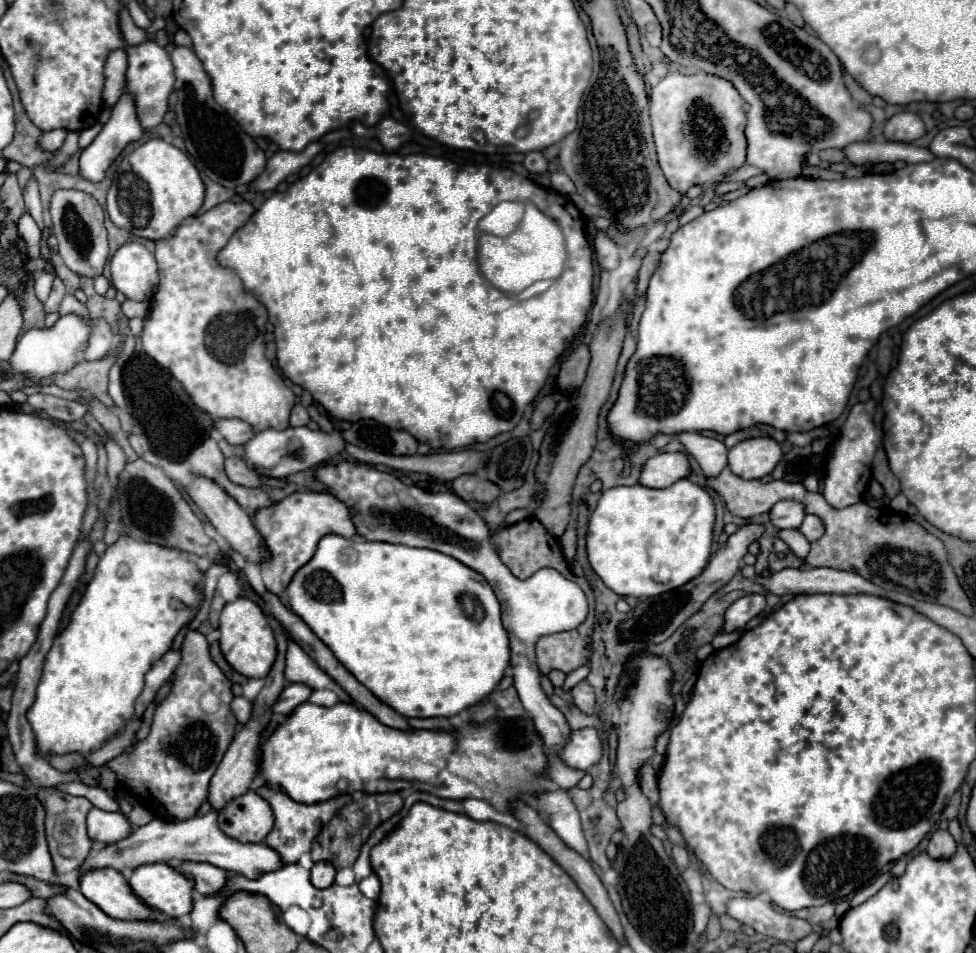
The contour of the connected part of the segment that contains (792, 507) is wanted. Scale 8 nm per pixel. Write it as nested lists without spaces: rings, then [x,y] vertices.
[[[778,501],[770,511],[770,519],[778,529],[798,529],[804,517],[806,509],[800,501]]]

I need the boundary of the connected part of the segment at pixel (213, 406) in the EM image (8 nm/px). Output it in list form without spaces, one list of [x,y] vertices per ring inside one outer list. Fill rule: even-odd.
[[[246,201],[220,203],[214,209],[196,215],[194,223],[174,229],[170,239],[156,243],[160,289],[152,299],[150,315],[144,319],[142,343],[144,351],[166,367],[182,383],[192,401],[214,419],[244,419],[254,427],[254,431],[286,429],[294,405],[294,393],[264,355],[268,321],[266,307],[242,287],[240,277],[232,269],[220,267],[216,259],[232,233],[246,225],[252,213],[254,209]],[[216,315],[220,315],[220,341],[224,341],[228,329],[240,333],[240,353],[236,353],[232,361],[220,361],[224,367],[218,367],[216,357],[212,357],[204,347],[206,327]],[[252,395],[266,395],[266,399],[256,399]]]

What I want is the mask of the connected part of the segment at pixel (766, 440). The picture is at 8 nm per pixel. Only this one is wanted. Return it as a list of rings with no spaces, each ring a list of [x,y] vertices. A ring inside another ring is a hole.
[[[750,437],[728,451],[728,467],[744,479],[762,479],[770,475],[780,459],[782,449],[772,437]]]

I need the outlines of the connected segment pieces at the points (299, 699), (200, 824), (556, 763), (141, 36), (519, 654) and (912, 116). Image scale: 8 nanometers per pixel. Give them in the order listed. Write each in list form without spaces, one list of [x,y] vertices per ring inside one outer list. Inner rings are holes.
[[[292,683],[292,685],[288,685],[288,687],[282,691],[282,695],[280,695],[278,703],[272,707],[272,711],[274,711],[274,713],[282,713],[282,715],[290,715],[300,703],[308,701],[310,693],[312,693],[312,689],[308,689],[308,685]]]
[[[210,809],[206,815],[192,817],[186,821],[164,821],[164,819],[152,819],[144,827],[138,827],[130,837],[116,841],[112,845],[106,845],[102,851],[98,851],[94,857],[88,857],[80,867],[78,875],[84,875],[92,869],[104,869],[114,867],[118,871],[122,869],[136,869],[140,865],[148,863],[178,863],[178,861],[204,861],[212,863],[220,869],[226,869],[230,873],[240,873],[248,879],[256,879],[266,871],[276,871],[282,867],[282,861],[274,849],[270,849],[266,843],[240,843],[226,833],[220,831],[217,821],[218,813]]]
[[[544,749],[546,755],[550,757],[550,765],[548,765],[548,771],[546,771],[546,777],[550,777],[558,787],[562,789],[572,789],[584,775],[586,771],[576,771],[568,765],[564,765],[558,757],[552,757],[548,749]]]
[[[124,9],[124,11],[120,13],[120,29],[122,29],[124,39],[126,39],[128,45],[140,45],[140,43],[144,43],[144,41],[150,39],[144,29],[140,29],[140,27],[134,25],[132,17],[128,15],[128,9]]]
[[[348,461],[320,467],[316,471],[316,477],[324,485],[328,485],[328,491],[332,495],[336,495],[352,509],[352,521],[356,523],[358,535],[364,535],[370,541],[402,543],[408,547],[426,547],[440,551],[478,571],[488,581],[502,605],[502,621],[510,635],[510,663],[520,701],[532,717],[536,731],[542,735],[544,745],[548,745],[552,755],[558,755],[564,749],[572,729],[566,717],[548,701],[540,687],[534,647],[538,637],[542,635],[570,631],[584,623],[588,615],[588,601],[584,591],[574,581],[566,579],[562,573],[550,567],[536,571],[530,579],[524,581],[512,577],[492,545],[486,523],[454,493],[426,493],[418,487],[400,483],[392,473],[378,471],[368,465],[354,465]]]
[[[900,111],[892,115],[884,125],[884,137],[888,141],[904,141],[910,143],[926,133],[922,119],[912,111]]]

